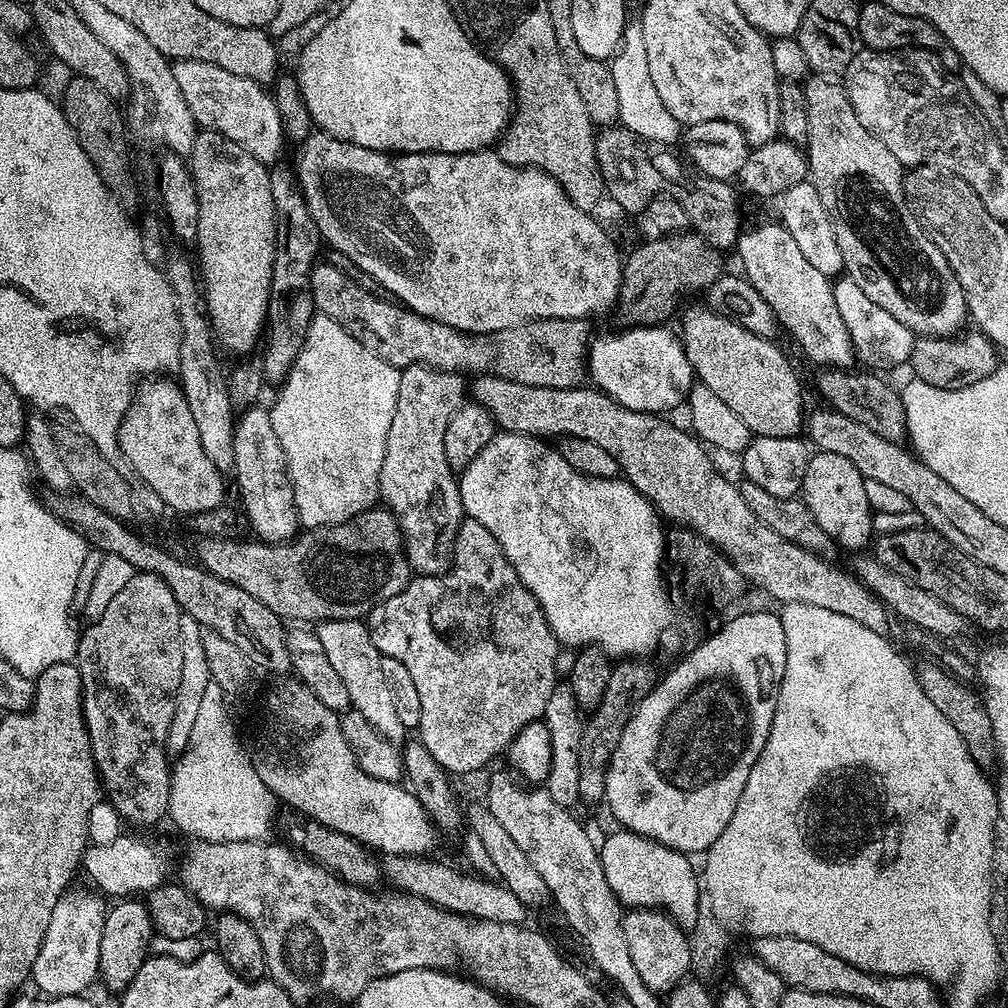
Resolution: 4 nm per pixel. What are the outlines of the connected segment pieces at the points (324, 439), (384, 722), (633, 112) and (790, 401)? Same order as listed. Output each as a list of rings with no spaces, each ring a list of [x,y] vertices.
[[[316,314],[308,321],[304,342],[291,371],[295,374],[285,387],[287,390],[284,398],[284,410],[273,417],[272,425],[274,426],[274,434],[278,434],[278,442],[284,451],[284,464],[288,468],[288,480],[292,484],[292,500],[296,503],[297,521],[300,521],[305,529],[321,528],[327,524],[346,522],[350,517],[364,512],[377,503],[380,494],[380,471],[384,461],[386,438],[390,434],[390,422],[394,418],[394,406],[398,402],[398,382],[400,381],[401,369],[394,367],[393,364],[382,358],[378,358],[378,354],[374,354],[366,346],[362,346],[362,342],[355,340],[352,333],[343,324],[334,322],[334,318]]]
[[[361,619],[325,620],[317,625],[315,634],[322,644],[324,659],[337,671],[338,678],[342,679],[346,687],[351,709],[362,714],[362,718],[392,744],[403,745],[408,730],[397,715],[394,696],[382,673],[382,656],[369,636],[367,625]]]
[[[629,23],[623,29],[622,39],[610,60],[610,71],[614,90],[618,92],[619,123],[651,144],[672,146],[675,140],[677,143],[682,125],[670,114],[670,110],[666,110],[666,106],[662,106],[662,98],[658,98],[658,90],[654,90],[654,82],[650,82],[650,66],[646,62],[646,46],[642,42],[639,23]]]
[[[707,306],[692,308],[684,316],[678,330],[678,339],[684,346],[685,356],[695,372],[695,379],[704,387],[714,390],[730,410],[734,410],[737,420],[747,426],[749,433],[756,436],[795,437],[801,431],[806,419],[804,396],[800,393],[800,380],[792,369],[792,364],[772,345],[773,341],[758,336],[736,324],[729,316],[720,316]]]

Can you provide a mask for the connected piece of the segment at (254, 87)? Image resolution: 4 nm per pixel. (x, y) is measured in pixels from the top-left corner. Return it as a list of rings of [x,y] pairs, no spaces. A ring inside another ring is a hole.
[[[177,60],[171,67],[182,98],[190,107],[191,116],[197,125],[204,130],[216,131],[229,140],[236,136],[236,124],[240,124],[244,116],[252,116],[252,112],[260,112],[264,104],[273,102],[271,93],[256,80],[231,74],[216,64],[197,60]]]

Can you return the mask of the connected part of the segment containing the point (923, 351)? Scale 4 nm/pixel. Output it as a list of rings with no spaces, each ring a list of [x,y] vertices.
[[[972,330],[969,336],[922,336],[912,341],[911,375],[935,388],[965,388],[990,375],[998,367],[998,349],[983,332]]]

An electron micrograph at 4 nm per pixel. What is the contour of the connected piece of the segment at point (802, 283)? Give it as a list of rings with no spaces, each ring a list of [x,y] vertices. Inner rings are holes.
[[[779,222],[760,224],[757,228],[741,231],[734,252],[740,255],[742,275],[766,298],[772,307],[779,327],[784,328],[796,339],[796,344],[820,366],[848,368],[854,360],[852,343],[846,326],[838,315],[838,308],[832,294],[833,285],[829,277],[823,276],[806,258],[794,243],[794,238]]]

